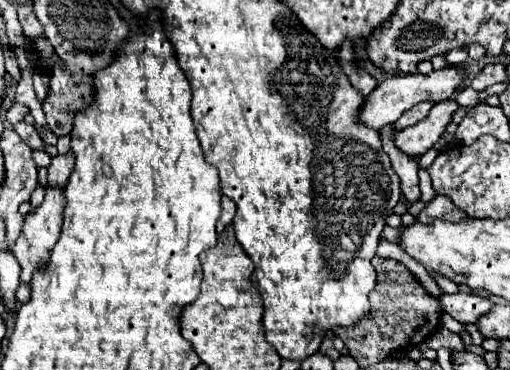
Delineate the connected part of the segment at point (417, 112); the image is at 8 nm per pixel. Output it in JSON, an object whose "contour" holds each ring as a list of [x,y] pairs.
{"contour":[[[418,103],[416,107],[408,109],[408,111],[394,123],[394,131],[402,131],[402,127],[410,127],[410,125],[422,121],[422,119],[428,115],[430,109],[432,109],[432,103]]]}

